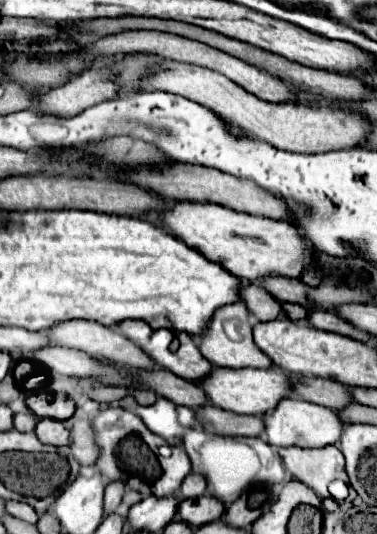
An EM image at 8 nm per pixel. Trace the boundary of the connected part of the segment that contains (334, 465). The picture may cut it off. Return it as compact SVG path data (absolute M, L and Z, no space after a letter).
M336 446L326 450L302 450L302 448L280 448L278 450L286 470L306 486L310 486L320 498L330 498L328 484L336 478L348 484L344 470L344 456Z

